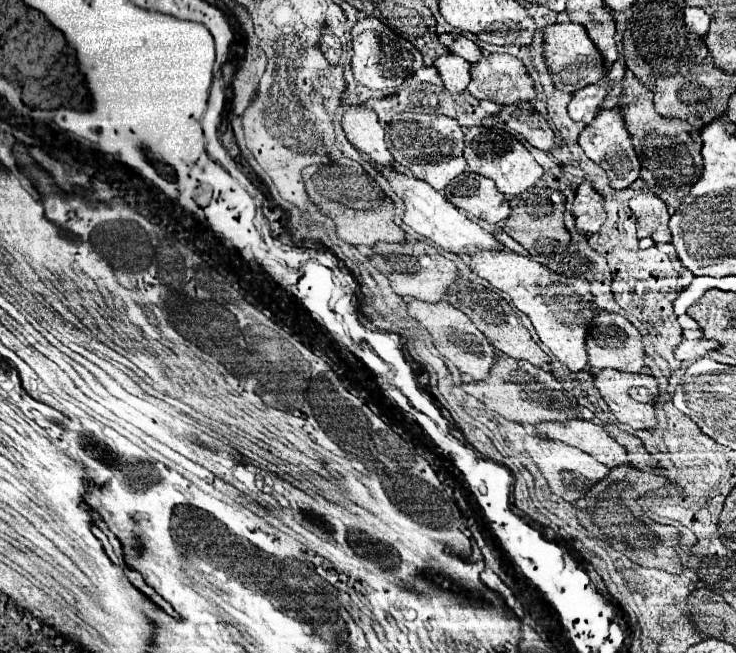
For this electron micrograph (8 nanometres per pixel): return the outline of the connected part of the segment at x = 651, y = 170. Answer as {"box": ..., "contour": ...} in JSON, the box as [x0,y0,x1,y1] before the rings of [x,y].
{"box":[617,69,703,209],"contour":[[[625,69],[625,77],[621,79],[623,93],[617,101],[627,123],[627,131],[631,131],[633,149],[637,151],[637,159],[641,159],[641,179],[661,201],[667,203],[669,209],[677,209],[683,197],[689,193],[693,183],[701,177],[703,159],[701,159],[701,131],[683,119],[661,117],[653,109],[653,93],[639,83],[639,79]]]}

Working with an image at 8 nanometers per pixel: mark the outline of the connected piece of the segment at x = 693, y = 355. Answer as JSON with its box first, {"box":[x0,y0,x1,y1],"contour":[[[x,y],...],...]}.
{"box":[675,339,715,363],"contour":[[[697,339],[697,341],[681,341],[677,347],[675,347],[675,359],[679,361],[687,361],[687,363],[693,363],[697,361],[699,357],[705,357],[709,355],[711,351],[715,351],[715,341],[707,341],[707,339]]]}

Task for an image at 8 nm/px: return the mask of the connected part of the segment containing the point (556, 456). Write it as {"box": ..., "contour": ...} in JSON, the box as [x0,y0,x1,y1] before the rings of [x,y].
{"box":[525,435,609,503],"contour":[[[537,435],[525,437],[525,451],[529,453],[529,457],[537,465],[537,469],[547,479],[551,493],[559,495],[561,499],[565,499],[569,503],[579,501],[597,481],[601,481],[609,473],[609,467],[597,463],[591,455],[579,451],[577,447],[569,447],[565,443],[557,443],[557,441],[545,439],[545,437],[537,437]]]}

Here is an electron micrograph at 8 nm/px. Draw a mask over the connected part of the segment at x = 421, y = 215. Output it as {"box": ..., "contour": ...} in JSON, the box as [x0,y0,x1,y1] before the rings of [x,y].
{"box":[377,167,501,255],"contour":[[[377,167],[383,177],[387,177],[391,189],[397,193],[397,197],[405,203],[405,211],[401,215],[401,221],[409,225],[413,231],[429,239],[431,243],[443,247],[445,251],[457,253],[457,255],[467,255],[473,253],[475,249],[501,249],[497,243],[495,235],[483,231],[475,221],[471,221],[465,213],[461,213],[455,205],[451,205],[439,191],[429,187],[429,183],[413,177],[411,173],[403,173],[391,167]]]}

